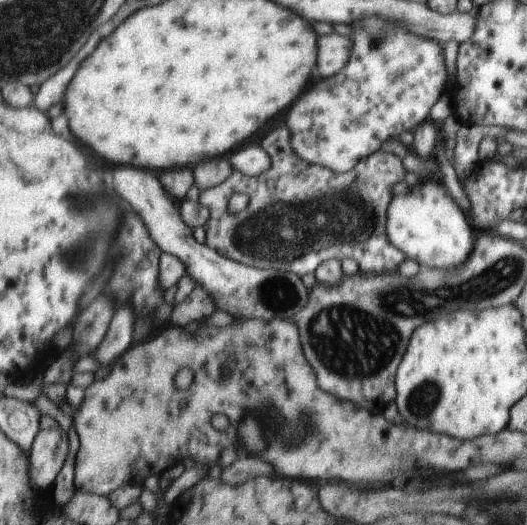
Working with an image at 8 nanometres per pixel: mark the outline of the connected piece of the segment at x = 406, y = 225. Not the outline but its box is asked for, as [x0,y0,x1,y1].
[388,179,475,269]

